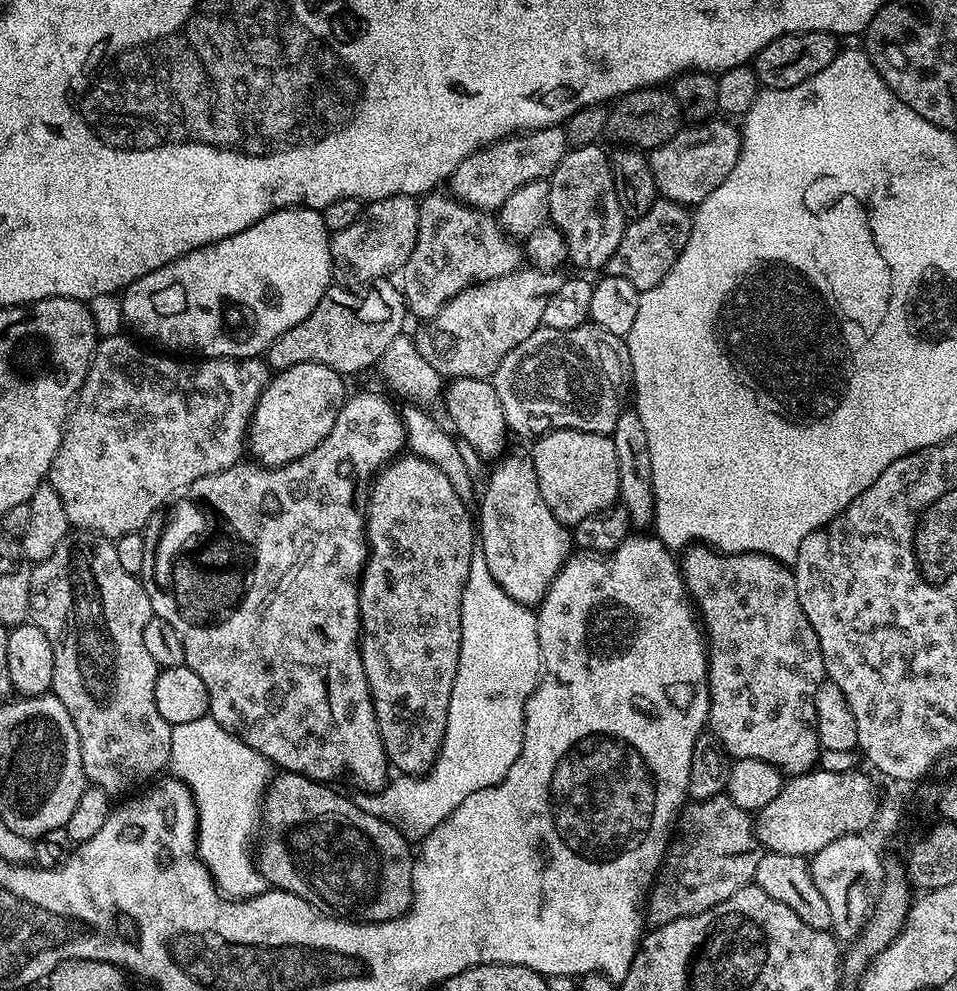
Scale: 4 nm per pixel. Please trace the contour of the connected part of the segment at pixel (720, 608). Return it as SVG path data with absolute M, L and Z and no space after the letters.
M692 546L683 553L683 556L679 565L681 572L684 573L684 585L688 588L689 597L699 615L708 646L710 706L708 707L707 727L720 739L729 757L738 760L758 758L762 762L770 762L789 777L801 776L803 772L813 771L817 767L822 751L819 736L816 733L815 694L818 693L818 688L826 677L822 662L822 650L818 646L818 634L814 634L814 626L810 626L806 614L802 614L802 602L798 602L795 571L782 561L757 552L726 553L717 552L715 548L707 546Z

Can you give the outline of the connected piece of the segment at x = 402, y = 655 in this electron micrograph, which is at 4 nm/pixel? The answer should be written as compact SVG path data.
M401 454L380 469L370 489L366 509L368 561L360 575L360 657L389 765L409 778L438 764L446 734L460 657L462 590L470 574L472 554L478 548L478 528L473 513L468 513L468 503L434 462L415 454Z

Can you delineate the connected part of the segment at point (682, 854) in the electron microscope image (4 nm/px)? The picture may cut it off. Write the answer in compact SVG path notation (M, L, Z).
M726 794L715 796L714 798L706 798L705 800L692 800L683 805L682 811L674 825L674 835L668 845L664 862L660 866L659 872L656 873L656 879L652 882L652 887L648 893L646 901L646 920L652 928L660 928L663 924L674 922L678 918L686 918L687 916L697 916L706 910L710 910L714 906L718 906L722 902L726 902L726 898L730 898L738 890L749 887L756 879L756 871L758 870L758 862L762 855L762 845L759 838L756 837L753 817L746 810L742 810L742 806L734 806L734 802Z

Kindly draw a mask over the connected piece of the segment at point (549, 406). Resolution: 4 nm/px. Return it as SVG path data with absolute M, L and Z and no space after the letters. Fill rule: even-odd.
M586 323L574 330L554 330L539 327L526 342L514 346L491 377L496 387L498 402L506 414L506 422L513 433L539 438L545 432L558 428L577 428L579 432L603 432L610 434L618 426L618 418L626 411L624 399L629 399L632 388L632 363L630 350L621 337L602 330L597 324Z

